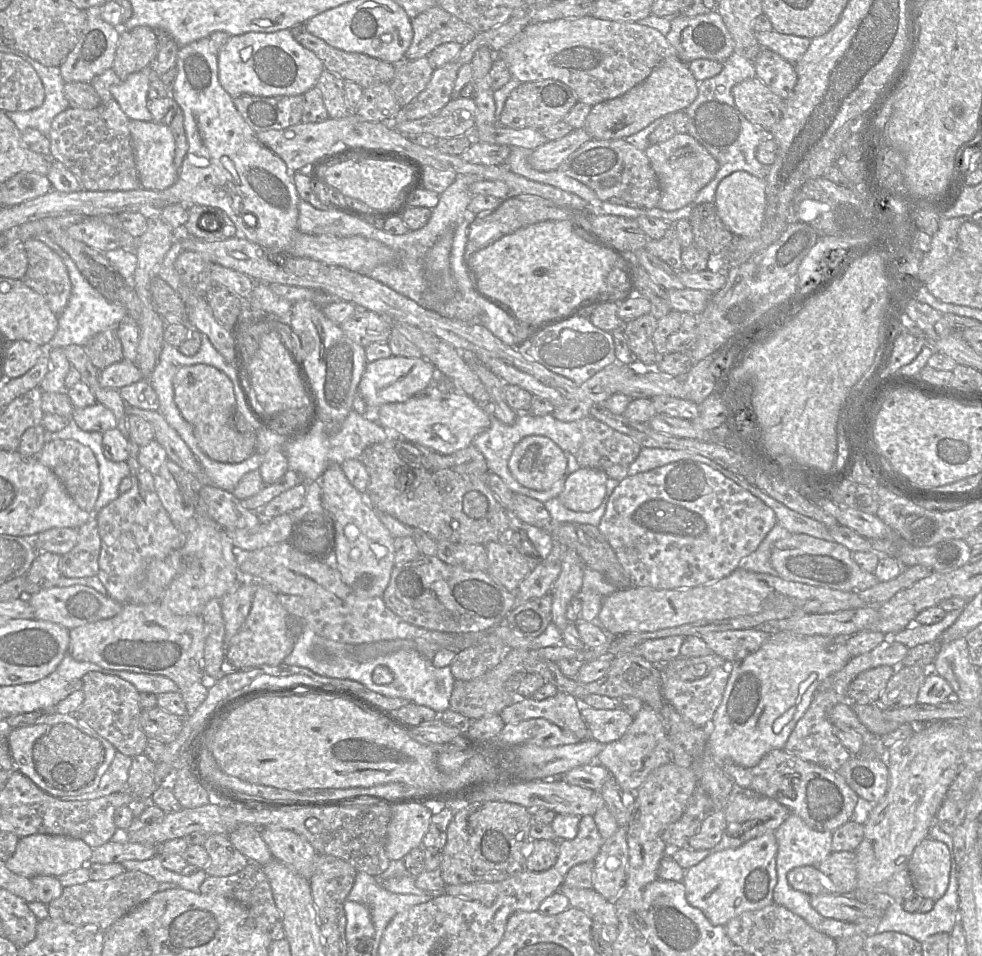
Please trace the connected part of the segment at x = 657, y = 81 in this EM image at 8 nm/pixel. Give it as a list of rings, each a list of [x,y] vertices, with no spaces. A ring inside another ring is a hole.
[[[677,56],[668,57],[643,82],[625,94],[593,105],[584,128],[592,139],[625,139],[659,118],[686,110],[697,98],[698,83],[688,64]]]

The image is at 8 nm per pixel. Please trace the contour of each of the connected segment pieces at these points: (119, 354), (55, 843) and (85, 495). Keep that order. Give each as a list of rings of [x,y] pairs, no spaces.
[[[117,327],[109,328],[96,334],[84,348],[92,364],[99,371],[124,359]]]
[[[33,834],[20,838],[13,855],[5,862],[15,874],[32,879],[36,876],[59,877],[67,872],[86,866],[93,848],[81,839],[68,836]]]
[[[72,439],[51,440],[44,444],[38,460],[59,478],[68,494],[82,510],[93,512],[99,495],[100,478],[98,462],[88,446]]]

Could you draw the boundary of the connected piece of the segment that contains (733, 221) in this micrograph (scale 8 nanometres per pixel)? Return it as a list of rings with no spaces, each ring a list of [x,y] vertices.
[[[745,171],[733,172],[720,181],[714,204],[721,221],[735,238],[756,238],[765,217],[766,181]]]

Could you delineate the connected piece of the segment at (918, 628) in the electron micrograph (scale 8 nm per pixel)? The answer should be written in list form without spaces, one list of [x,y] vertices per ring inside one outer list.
[[[963,609],[947,612],[944,618],[935,624],[912,624],[891,636],[893,640],[904,644],[909,649],[924,643],[938,642],[938,639],[961,615]]]

